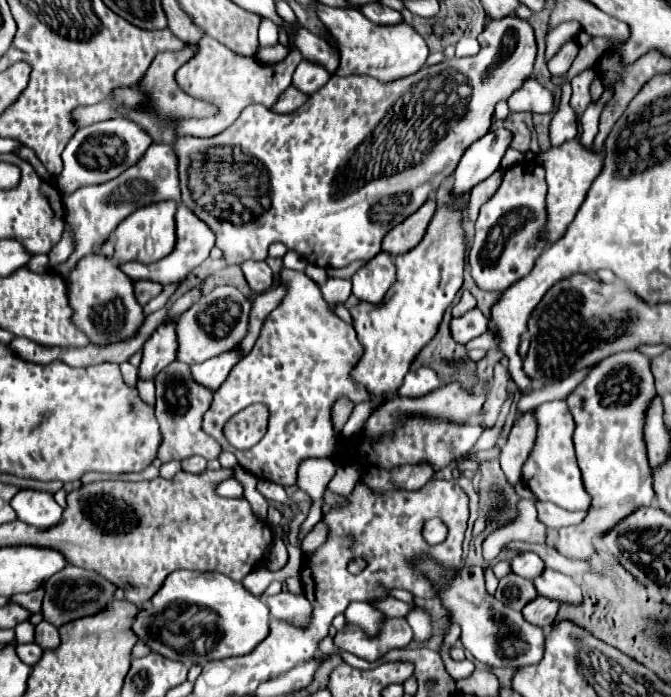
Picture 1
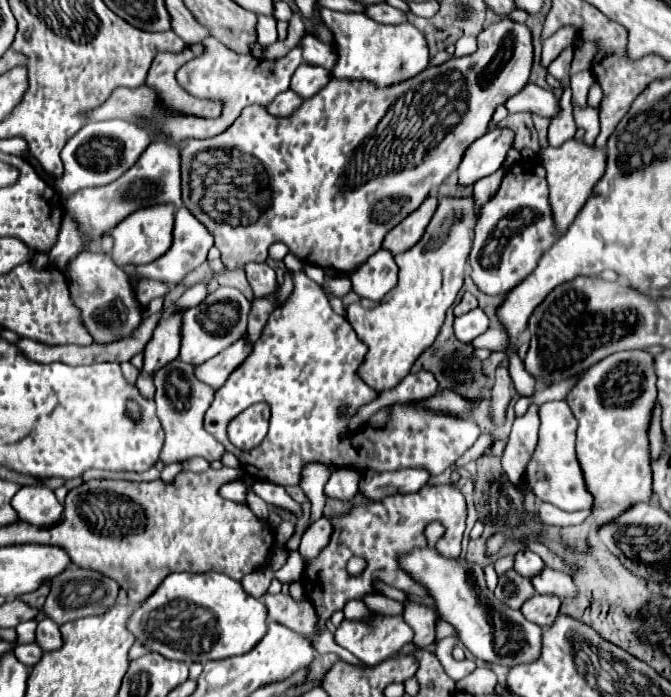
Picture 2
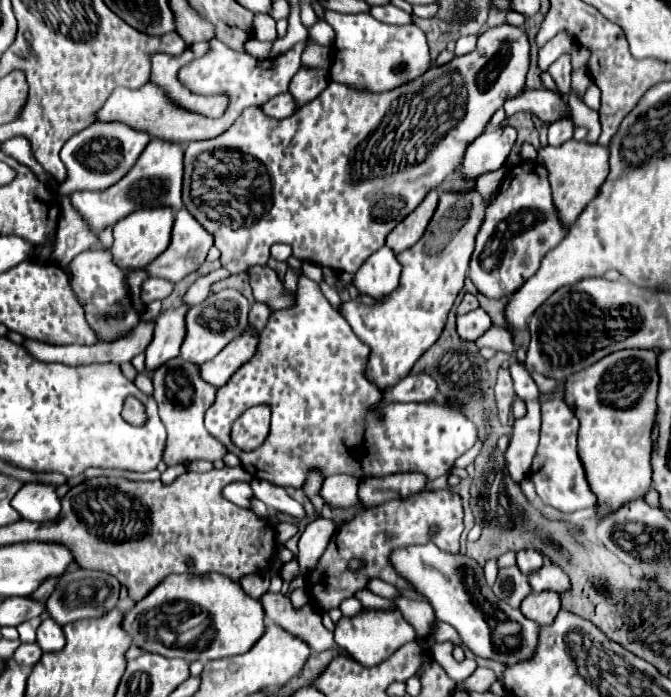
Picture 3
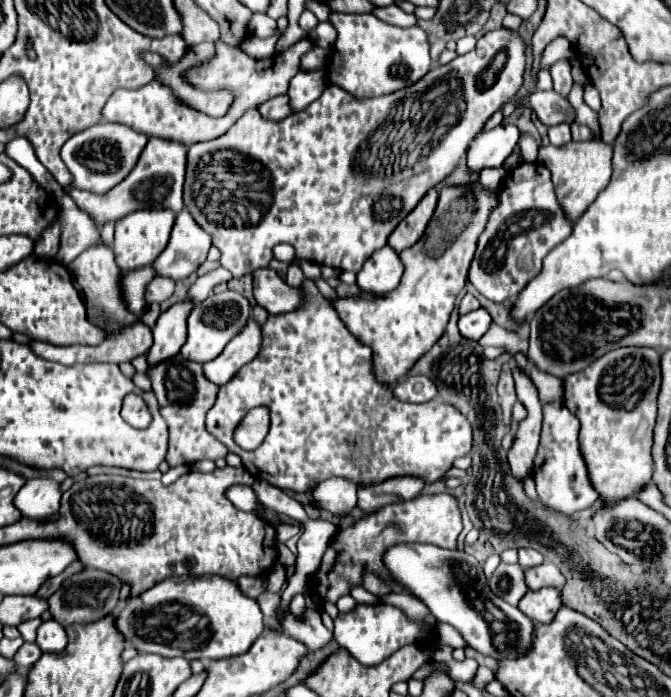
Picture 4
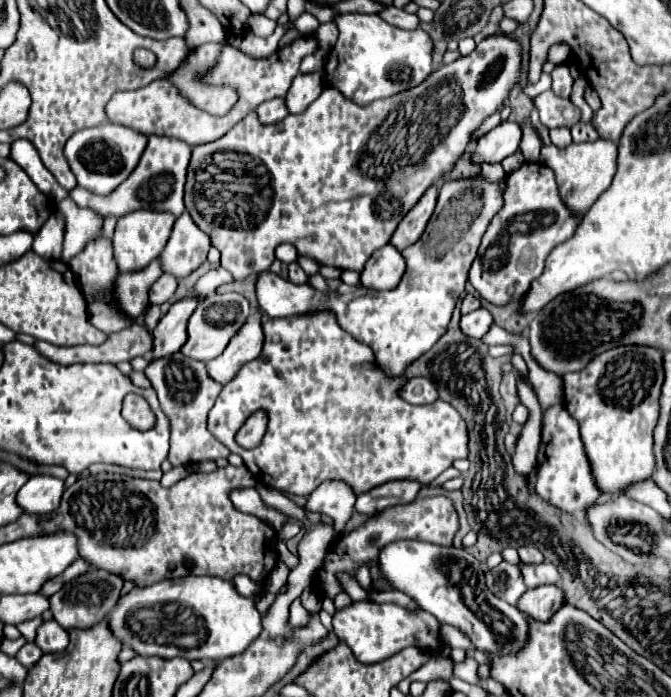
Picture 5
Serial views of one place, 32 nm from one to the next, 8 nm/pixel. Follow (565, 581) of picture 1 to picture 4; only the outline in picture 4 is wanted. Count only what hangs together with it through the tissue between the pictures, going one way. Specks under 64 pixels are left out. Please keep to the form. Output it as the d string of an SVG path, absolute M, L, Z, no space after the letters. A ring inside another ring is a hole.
M544 562L536 568L526 568L524 576L526 576L526 582L528 582L530 590L538 590L538 588L544 588L544 586L554 586L554 588L564 586L562 572L550 562Z

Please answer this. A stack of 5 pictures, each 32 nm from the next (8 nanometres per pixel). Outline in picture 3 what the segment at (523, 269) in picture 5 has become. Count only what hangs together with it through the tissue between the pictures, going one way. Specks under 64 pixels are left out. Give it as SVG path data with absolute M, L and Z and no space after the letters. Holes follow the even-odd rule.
M520 162L510 168L498 194L486 210L486 220L476 236L476 250L470 260L470 280L480 294L500 300L510 298L540 268L540 260L566 234L552 200L548 170L540 162Z

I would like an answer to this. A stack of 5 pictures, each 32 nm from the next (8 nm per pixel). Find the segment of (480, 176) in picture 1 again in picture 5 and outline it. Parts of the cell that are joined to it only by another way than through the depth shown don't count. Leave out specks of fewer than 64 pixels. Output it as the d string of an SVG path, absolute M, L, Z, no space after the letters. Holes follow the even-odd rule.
M500 122L494 130L478 140L474 152L474 162L502 162L506 156L514 154L520 146L522 128L518 122Z

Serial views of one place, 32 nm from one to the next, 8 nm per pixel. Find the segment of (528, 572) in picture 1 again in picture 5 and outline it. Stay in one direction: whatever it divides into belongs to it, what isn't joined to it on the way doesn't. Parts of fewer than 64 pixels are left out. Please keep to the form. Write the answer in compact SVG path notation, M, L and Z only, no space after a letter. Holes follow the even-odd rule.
M520 546L518 554L520 554L522 562L530 562L530 564L538 564L544 560L542 552L538 548L532 548L532 546Z

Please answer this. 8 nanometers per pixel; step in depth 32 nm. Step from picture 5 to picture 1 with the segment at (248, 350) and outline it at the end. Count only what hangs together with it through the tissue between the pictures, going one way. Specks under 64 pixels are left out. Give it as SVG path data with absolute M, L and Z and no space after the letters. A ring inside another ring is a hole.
M240 344L228 352L222 352L220 356L214 356L212 360L206 360L202 364L194 364L192 366L192 376L198 384L210 388L210 390L218 390L220 384L228 378L230 370L234 368L234 364L240 362Z

